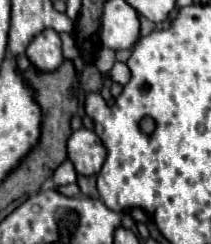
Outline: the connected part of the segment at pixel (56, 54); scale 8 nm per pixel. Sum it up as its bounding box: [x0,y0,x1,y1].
[27,29,63,71]

